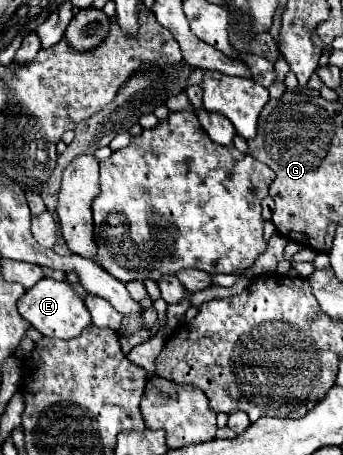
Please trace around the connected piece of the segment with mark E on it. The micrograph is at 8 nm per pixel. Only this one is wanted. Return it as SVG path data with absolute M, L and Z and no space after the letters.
M43 278L39 280L33 288L25 292L25 296L19 298L17 302L19 314L31 322L35 330L39 330L47 338L61 338L69 340L75 338L91 324L91 314L85 308L85 302L79 294L73 292L73 288L67 282L59 282L53 278Z

